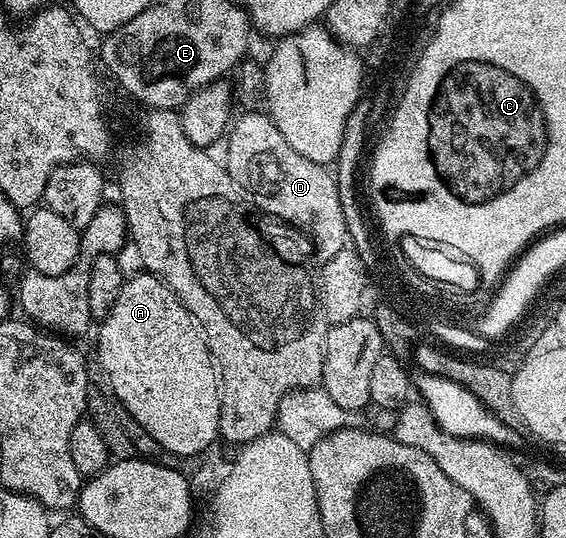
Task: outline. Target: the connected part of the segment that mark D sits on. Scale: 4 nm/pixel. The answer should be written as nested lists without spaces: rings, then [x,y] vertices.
[[[264,111],[239,116],[232,121],[224,141],[223,163],[231,178],[235,178],[246,197],[254,205],[257,203],[256,207],[262,213],[308,233],[315,245],[316,255],[321,256],[322,261],[335,258],[339,250],[346,248],[349,240],[336,175],[326,165],[311,162],[311,158],[303,158],[303,154],[291,150],[287,138],[279,134],[279,126],[275,126]]]

